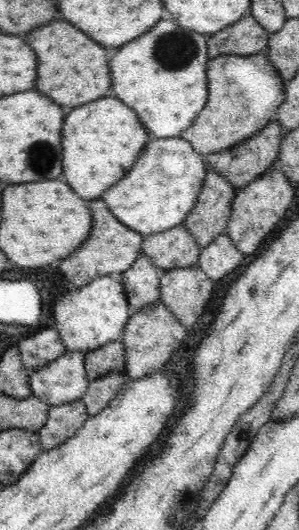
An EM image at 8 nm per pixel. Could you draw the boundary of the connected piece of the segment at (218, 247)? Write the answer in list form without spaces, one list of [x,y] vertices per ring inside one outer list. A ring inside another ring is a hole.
[[[226,232],[217,235],[209,245],[200,247],[197,265],[212,281],[223,279],[227,273],[235,271],[245,255],[241,253]]]

